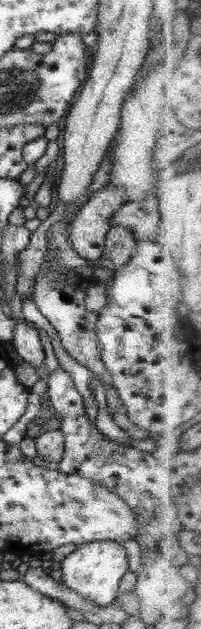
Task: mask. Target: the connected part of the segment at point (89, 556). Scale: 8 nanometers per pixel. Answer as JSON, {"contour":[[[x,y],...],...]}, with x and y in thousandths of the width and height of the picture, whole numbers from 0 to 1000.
{"contour":[[[547,859],[438,862],[393,866],[303,892],[303,925],[358,940],[408,946],[418,954],[478,963],[557,962],[577,955],[612,914],[637,905],[637,879],[587,862]]]}

